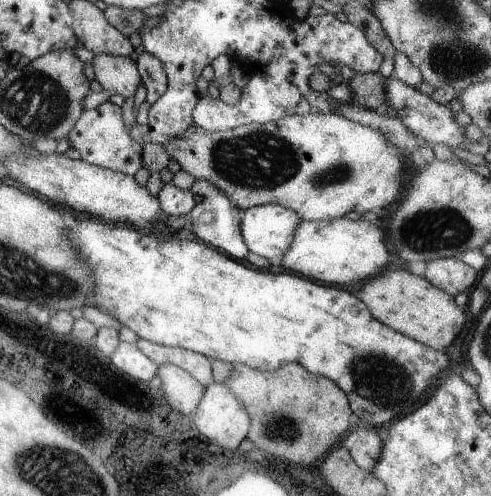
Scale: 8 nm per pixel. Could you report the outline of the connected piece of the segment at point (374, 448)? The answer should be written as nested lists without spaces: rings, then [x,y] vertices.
[[[361,428],[350,432],[339,445],[350,452],[354,462],[360,468],[370,472],[377,463],[377,459],[381,457],[384,443],[383,434],[380,430]]]

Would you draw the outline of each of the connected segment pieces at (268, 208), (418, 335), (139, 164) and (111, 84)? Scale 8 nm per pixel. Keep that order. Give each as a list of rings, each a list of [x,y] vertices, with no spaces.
[[[270,203],[250,207],[242,211],[240,219],[240,234],[250,252],[266,258],[272,266],[280,266],[285,251],[292,246],[297,226],[303,221],[294,210],[282,205]]]
[[[384,270],[368,280],[360,292],[362,301],[376,320],[436,350],[446,352],[466,324],[464,307],[458,306],[451,294],[407,270]]]
[[[106,101],[97,108],[84,111],[67,134],[69,145],[76,148],[84,162],[134,176],[143,167],[143,145],[136,142],[122,120],[119,106]]]
[[[95,54],[90,74],[110,97],[120,95],[128,100],[136,94],[140,85],[144,86],[136,61],[130,56]]]

